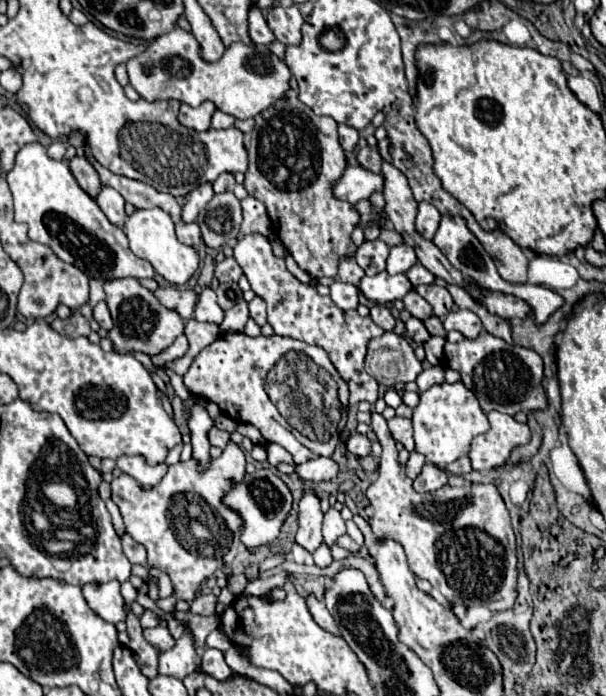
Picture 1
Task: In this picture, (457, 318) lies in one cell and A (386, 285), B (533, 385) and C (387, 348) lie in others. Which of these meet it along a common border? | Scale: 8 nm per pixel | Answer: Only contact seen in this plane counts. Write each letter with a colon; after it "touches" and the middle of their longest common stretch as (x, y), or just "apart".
A: apart
B: touches (474, 338)
C: apart

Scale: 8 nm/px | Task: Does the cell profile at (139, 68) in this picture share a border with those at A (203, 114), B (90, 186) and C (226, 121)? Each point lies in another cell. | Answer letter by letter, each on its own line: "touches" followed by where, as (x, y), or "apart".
A: touches (199, 104)
B: apart
C: touches (226, 113)

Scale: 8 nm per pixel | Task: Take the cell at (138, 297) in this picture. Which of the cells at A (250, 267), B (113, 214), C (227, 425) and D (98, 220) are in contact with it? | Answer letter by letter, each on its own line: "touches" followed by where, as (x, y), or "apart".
A: apart
B: apart
C: apart
D: touches (122, 277)

